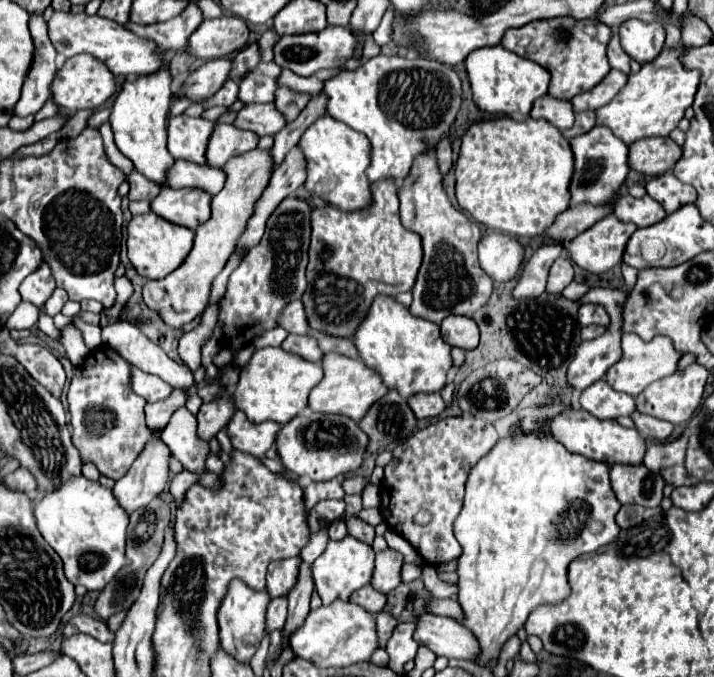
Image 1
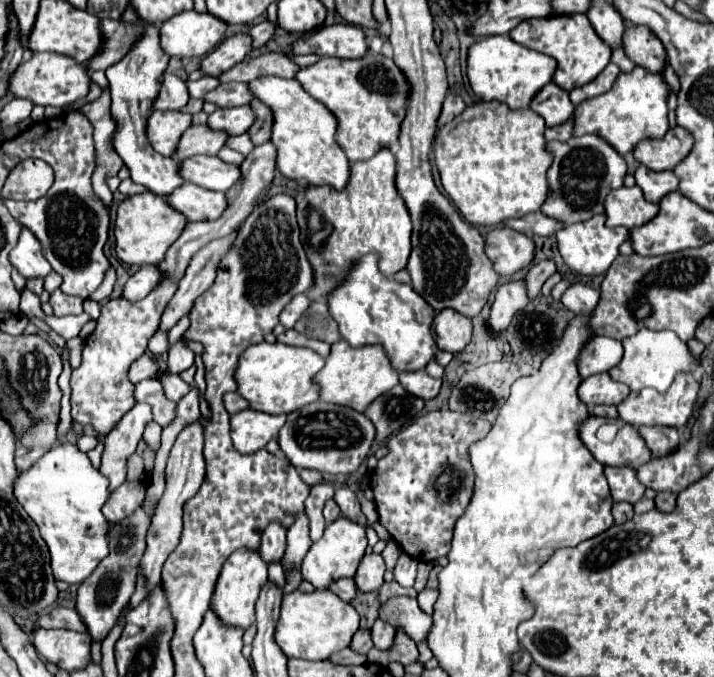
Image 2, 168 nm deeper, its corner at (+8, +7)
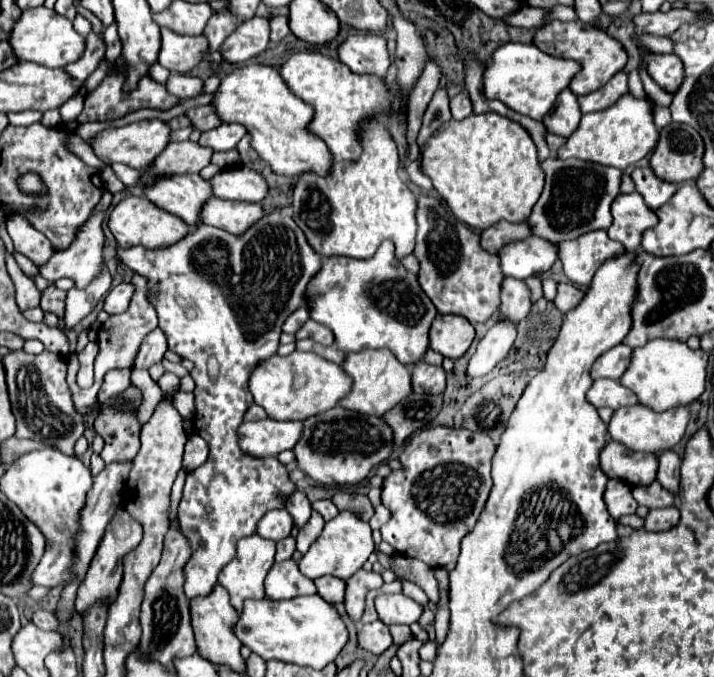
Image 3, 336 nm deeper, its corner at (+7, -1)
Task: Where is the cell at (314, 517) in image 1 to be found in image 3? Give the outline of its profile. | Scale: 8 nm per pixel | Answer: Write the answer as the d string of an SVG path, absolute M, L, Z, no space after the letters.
M313 512L309 522L299 528L299 532L297 532L297 550L301 554L305 554L309 550L309 546L311 546L311 542L317 538L317 534L321 534L323 524L325 524L325 520L321 518L321 514Z

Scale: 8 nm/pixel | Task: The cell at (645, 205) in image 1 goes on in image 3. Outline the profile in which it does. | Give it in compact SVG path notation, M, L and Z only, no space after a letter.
M619 194L611 204L613 224L607 230L609 238L619 240L625 250L637 250L641 244L641 234L657 224L657 214L649 210L641 194Z

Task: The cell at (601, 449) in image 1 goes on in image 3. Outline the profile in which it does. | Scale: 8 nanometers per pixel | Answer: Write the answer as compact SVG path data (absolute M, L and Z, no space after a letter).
M607 442L601 452L601 470L615 480L627 482L629 486L649 486L657 476L655 454L629 454L625 446Z

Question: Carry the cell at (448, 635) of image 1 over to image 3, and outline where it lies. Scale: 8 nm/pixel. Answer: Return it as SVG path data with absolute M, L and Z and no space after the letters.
M379 594L375 598L375 608L377 608L379 620L385 622L387 626L391 624L411 626L423 614L423 608L405 594Z

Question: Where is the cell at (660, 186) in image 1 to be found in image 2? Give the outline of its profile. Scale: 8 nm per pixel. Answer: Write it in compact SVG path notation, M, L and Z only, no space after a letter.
M640 166L634 178L636 178L636 184L642 188L644 196L648 198L648 202L660 202L666 194L678 190L678 184L680 184L680 178L672 170L654 172L646 166Z

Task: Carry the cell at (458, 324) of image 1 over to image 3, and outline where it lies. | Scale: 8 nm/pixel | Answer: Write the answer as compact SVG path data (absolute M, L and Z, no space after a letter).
M437 314L431 326L431 348L447 358L461 358L475 338L471 322L457 314Z

